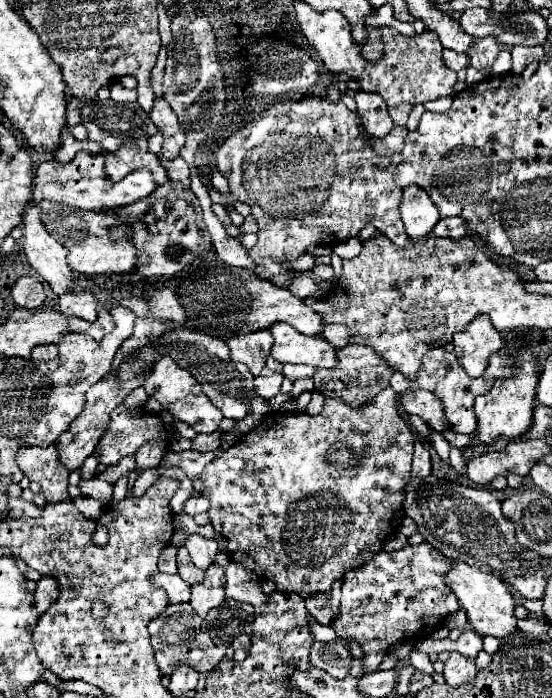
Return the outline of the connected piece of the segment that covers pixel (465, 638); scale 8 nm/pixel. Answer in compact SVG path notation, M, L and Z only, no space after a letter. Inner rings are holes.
M467 629L461 633L461 637L455 641L455 651L459 651L461 655L469 657L469 659L475 659L477 653L483 649L481 645L483 637L479 633L475 633L473 629Z

